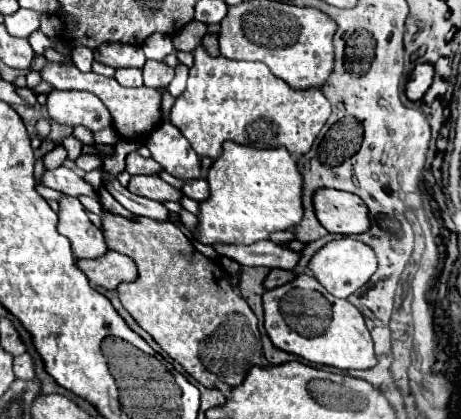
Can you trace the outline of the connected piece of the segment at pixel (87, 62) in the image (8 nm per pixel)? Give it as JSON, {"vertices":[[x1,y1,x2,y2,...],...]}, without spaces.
{"vertices":[[75,47,71,51,71,59,77,65,79,71,91,71,91,63,93,63,93,51,89,47]]}

